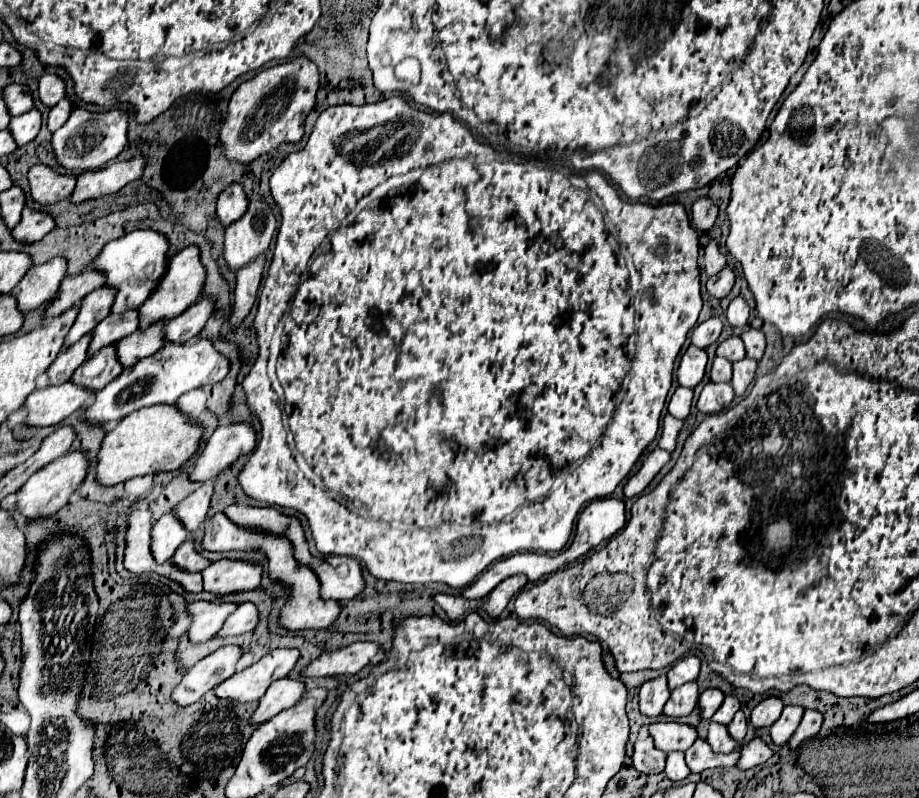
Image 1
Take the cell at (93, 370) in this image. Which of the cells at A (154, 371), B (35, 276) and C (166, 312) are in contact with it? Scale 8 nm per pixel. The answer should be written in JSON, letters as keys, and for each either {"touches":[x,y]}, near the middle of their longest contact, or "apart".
{"A":{"touches":[111,380]},"B":"apart","C":"apart"}

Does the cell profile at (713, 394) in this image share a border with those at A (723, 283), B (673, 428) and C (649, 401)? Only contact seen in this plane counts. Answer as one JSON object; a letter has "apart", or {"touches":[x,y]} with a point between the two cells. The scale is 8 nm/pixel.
{"A":"apart","B":"apart","C":"apart"}

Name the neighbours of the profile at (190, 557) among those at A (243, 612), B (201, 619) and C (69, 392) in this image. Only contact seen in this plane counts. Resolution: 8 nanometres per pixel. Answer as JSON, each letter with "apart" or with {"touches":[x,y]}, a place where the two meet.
{"A":"apart","B":"apart","C":"apart"}

